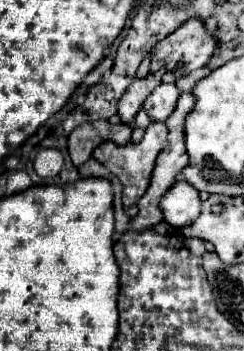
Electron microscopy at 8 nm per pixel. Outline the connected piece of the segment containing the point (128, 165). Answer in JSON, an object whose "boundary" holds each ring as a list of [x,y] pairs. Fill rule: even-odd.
{"boundary":[[[151,122],[139,144],[129,142],[125,146],[115,146],[111,142],[103,142],[103,144],[99,144],[101,148],[95,148],[95,160],[101,162],[107,170],[111,170],[119,178],[119,182],[123,184],[123,210],[129,218],[135,216],[137,202],[149,186],[149,178],[155,168],[155,158],[163,150],[163,144],[167,144],[167,126],[159,124],[159,122]]]}

